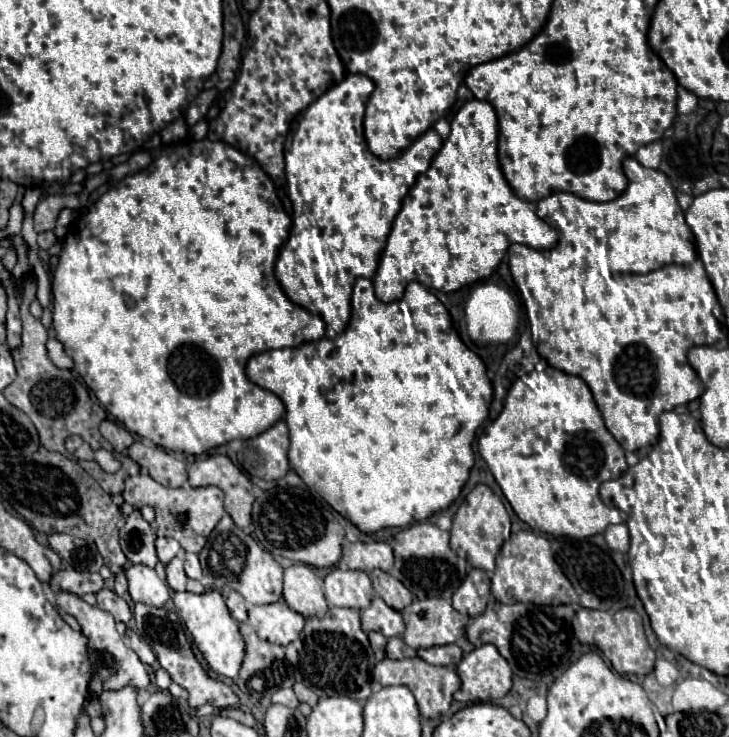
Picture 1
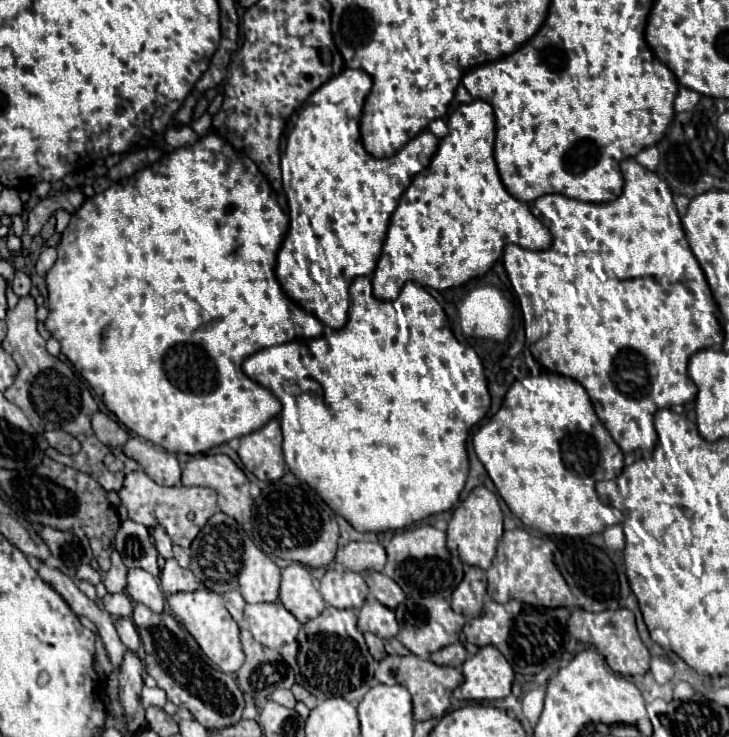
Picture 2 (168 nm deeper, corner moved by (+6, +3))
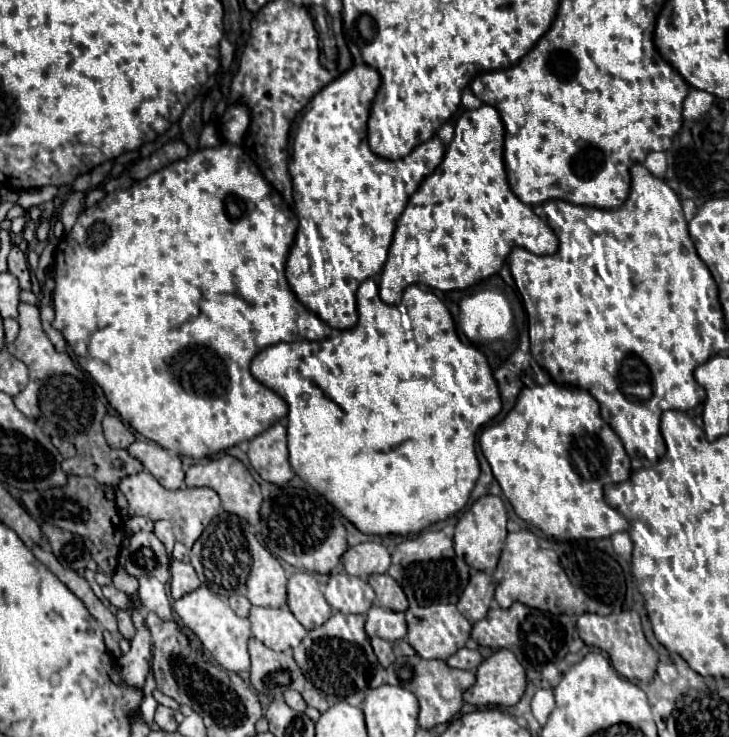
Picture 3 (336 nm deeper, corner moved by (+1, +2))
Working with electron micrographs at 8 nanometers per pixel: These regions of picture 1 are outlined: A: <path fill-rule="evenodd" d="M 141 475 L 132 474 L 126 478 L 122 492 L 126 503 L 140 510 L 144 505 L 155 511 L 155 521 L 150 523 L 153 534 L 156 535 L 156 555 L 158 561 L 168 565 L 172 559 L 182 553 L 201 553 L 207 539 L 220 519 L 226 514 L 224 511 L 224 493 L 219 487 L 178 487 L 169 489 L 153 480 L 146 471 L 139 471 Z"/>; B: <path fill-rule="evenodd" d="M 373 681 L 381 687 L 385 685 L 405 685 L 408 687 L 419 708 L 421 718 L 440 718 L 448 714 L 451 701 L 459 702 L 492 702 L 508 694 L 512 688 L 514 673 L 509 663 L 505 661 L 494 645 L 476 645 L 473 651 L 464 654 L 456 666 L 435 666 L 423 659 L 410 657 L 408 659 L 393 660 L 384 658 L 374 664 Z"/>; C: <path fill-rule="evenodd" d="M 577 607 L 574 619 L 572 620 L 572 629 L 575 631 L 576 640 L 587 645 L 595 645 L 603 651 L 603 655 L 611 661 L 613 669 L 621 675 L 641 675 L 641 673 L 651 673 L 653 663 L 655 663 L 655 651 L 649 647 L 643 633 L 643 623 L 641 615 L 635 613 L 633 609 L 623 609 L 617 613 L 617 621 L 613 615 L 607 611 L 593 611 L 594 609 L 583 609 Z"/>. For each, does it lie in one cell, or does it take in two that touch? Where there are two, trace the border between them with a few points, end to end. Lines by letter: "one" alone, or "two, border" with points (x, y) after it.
A: two, border (156, 538), (174, 538), (183, 552)
B: two, border (456, 666), (455, 670), (459, 677), (460, 686), (452, 695), (453, 698)
C: one

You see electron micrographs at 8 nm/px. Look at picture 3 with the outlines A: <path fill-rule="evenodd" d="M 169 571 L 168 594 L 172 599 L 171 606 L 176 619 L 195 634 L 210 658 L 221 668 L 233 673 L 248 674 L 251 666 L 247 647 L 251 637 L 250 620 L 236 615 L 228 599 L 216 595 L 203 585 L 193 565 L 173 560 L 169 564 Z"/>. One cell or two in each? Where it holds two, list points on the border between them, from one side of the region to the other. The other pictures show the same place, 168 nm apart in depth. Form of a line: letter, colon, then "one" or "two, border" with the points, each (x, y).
A: two, border (202, 585), (187, 592), (172, 600)

